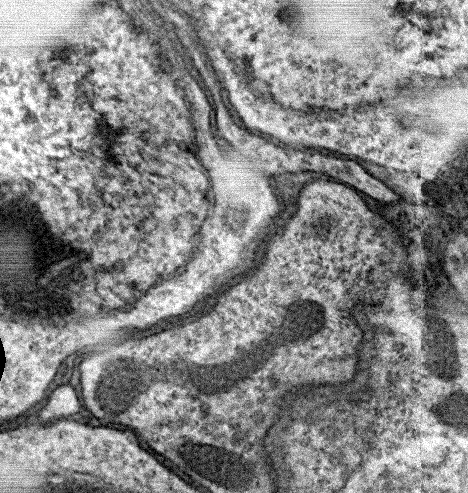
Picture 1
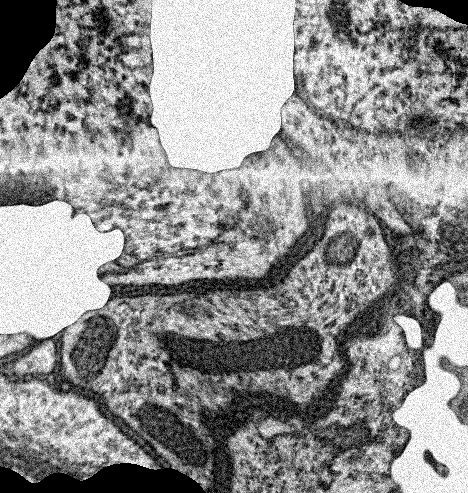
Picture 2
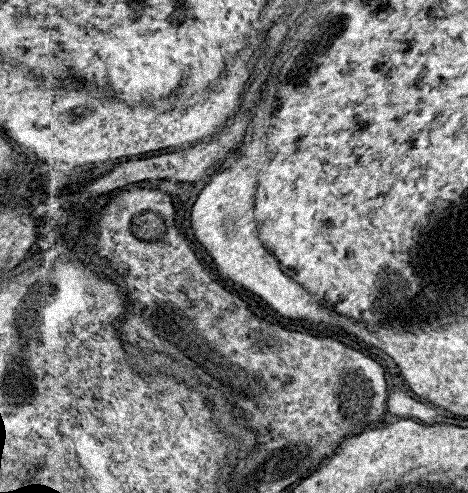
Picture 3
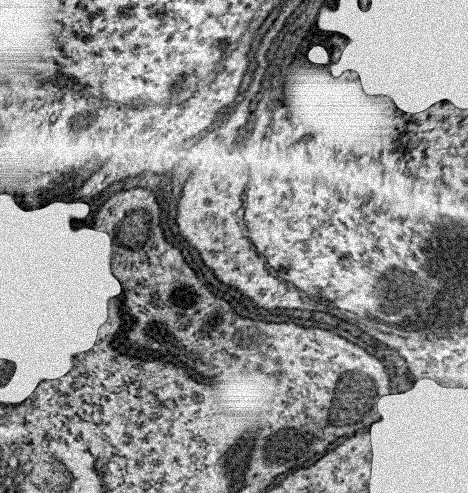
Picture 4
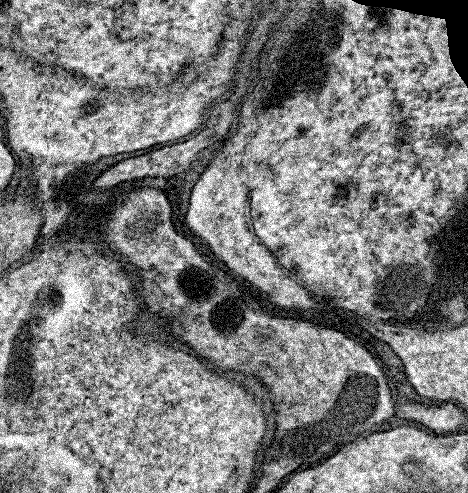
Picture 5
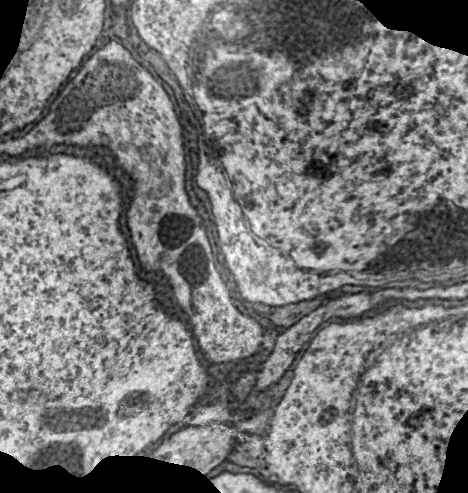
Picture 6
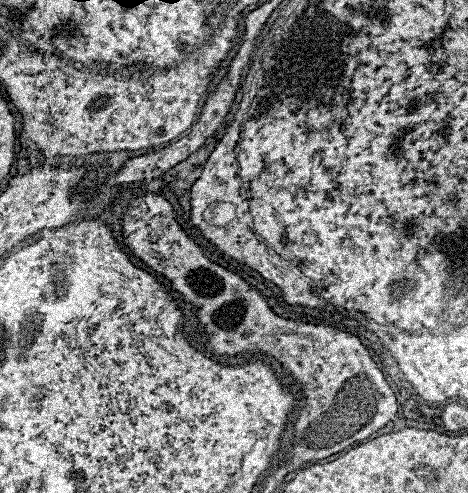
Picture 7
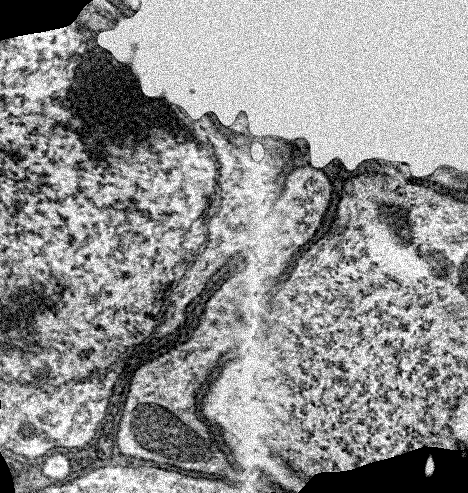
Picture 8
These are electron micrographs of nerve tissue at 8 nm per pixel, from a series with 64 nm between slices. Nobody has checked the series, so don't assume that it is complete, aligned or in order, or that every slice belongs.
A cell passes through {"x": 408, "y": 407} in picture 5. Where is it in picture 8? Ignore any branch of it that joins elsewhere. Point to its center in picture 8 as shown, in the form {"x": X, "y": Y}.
{"x": 58, "y": 468}

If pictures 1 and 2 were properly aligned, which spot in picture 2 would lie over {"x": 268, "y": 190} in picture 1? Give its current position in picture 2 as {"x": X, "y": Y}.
{"x": 299, "y": 204}

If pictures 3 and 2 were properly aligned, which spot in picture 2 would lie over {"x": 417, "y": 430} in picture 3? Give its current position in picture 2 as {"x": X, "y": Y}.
{"x": 17, "y": 391}

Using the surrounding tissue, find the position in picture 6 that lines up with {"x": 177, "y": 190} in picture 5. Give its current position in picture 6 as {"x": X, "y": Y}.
{"x": 268, "y": 318}

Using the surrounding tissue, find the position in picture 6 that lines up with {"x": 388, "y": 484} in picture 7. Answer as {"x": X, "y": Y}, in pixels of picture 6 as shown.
{"x": 49, "y": 24}

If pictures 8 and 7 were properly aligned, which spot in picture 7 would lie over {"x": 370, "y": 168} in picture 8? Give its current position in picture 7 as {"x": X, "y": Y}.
{"x": 81, "y": 208}

